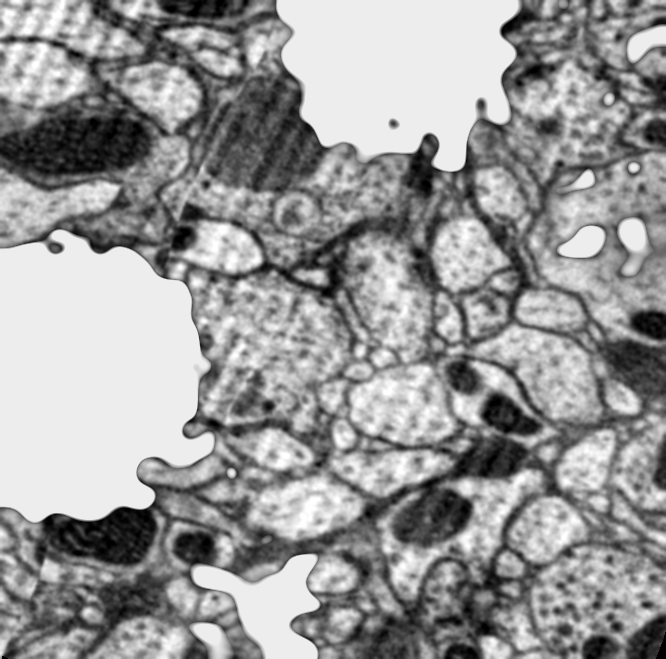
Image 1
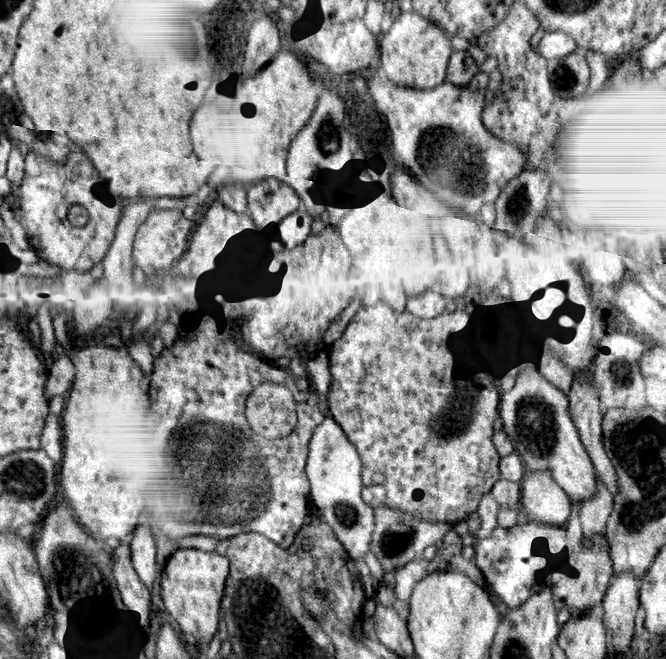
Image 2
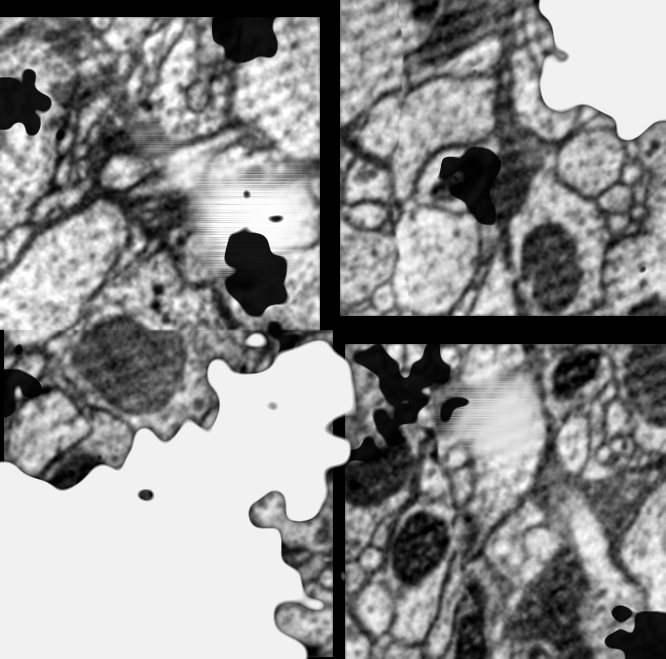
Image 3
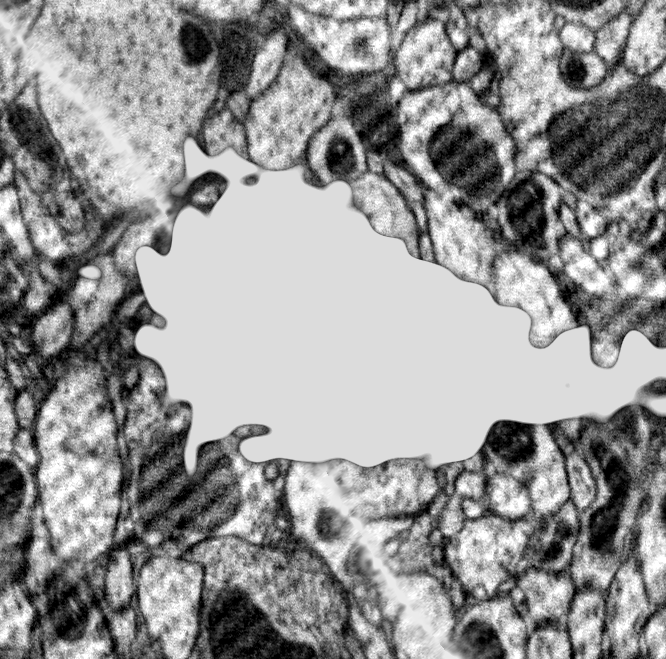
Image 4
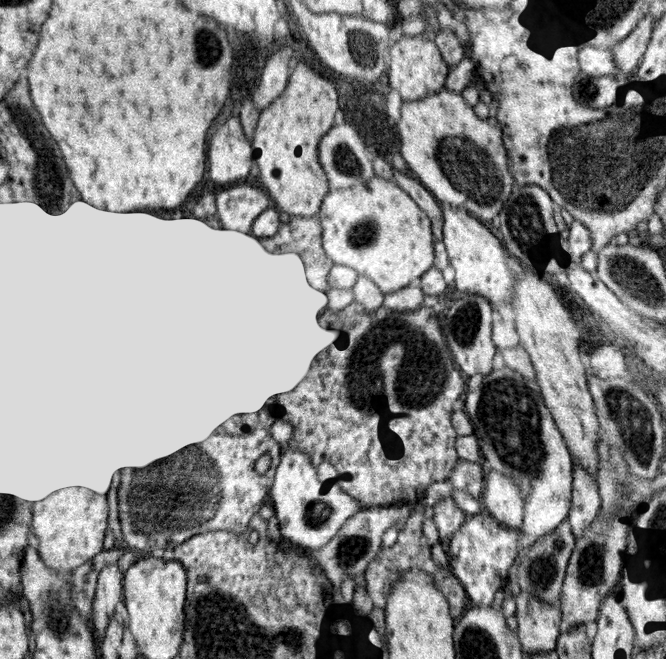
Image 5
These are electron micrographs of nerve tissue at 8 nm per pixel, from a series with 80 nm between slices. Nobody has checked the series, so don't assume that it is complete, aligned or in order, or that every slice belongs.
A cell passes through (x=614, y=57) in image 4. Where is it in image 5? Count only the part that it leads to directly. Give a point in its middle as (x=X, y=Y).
(x=628, y=54)

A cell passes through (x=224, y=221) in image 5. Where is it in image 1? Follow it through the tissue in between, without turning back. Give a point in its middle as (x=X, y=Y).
(x=486, y=312)

